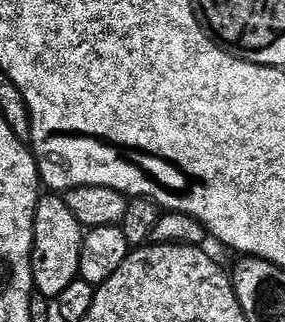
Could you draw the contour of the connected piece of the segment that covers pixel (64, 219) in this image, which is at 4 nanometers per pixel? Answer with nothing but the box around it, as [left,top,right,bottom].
[33,195,86,298]

